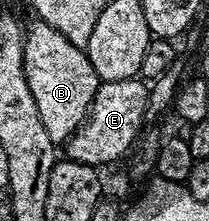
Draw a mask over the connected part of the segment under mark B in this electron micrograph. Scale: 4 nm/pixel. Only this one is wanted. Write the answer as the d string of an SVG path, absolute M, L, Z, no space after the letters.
M36 23L33 29L27 30L24 38L24 70L26 81L30 83L30 95L34 95L34 103L38 103L38 115L42 115L46 135L50 135L54 142L67 142L88 116L88 109L101 82L87 52L81 46L70 43L70 39L54 27Z

